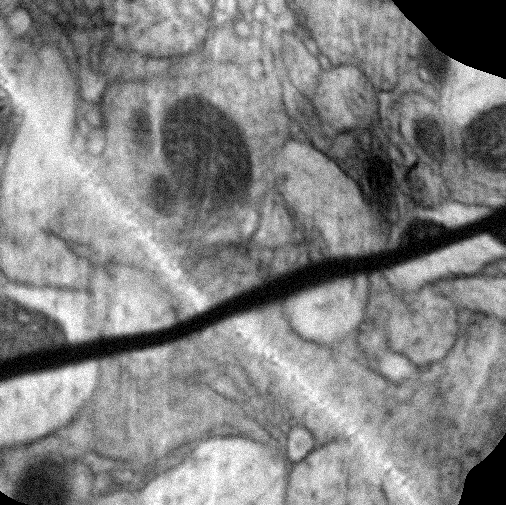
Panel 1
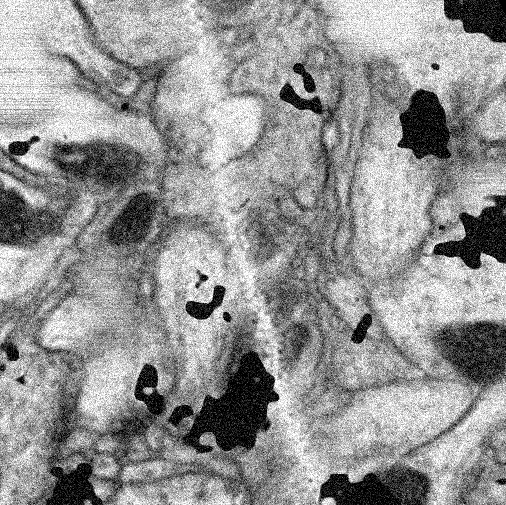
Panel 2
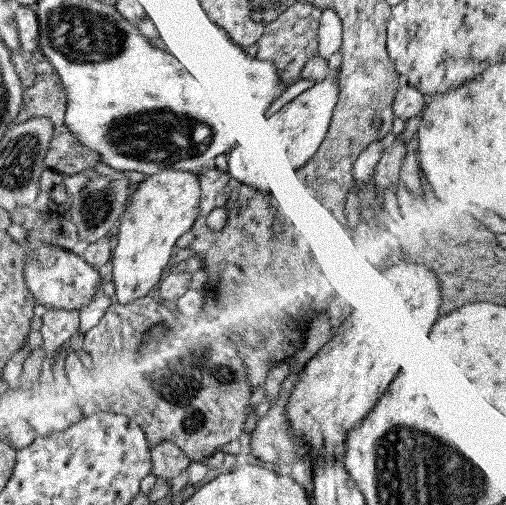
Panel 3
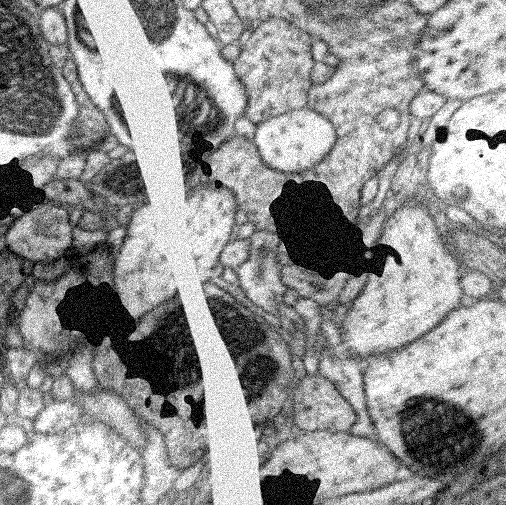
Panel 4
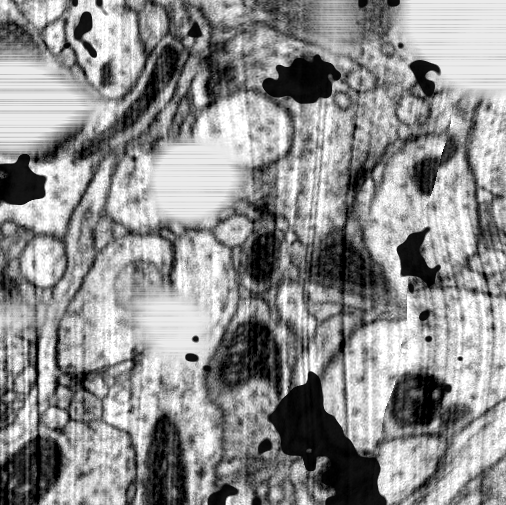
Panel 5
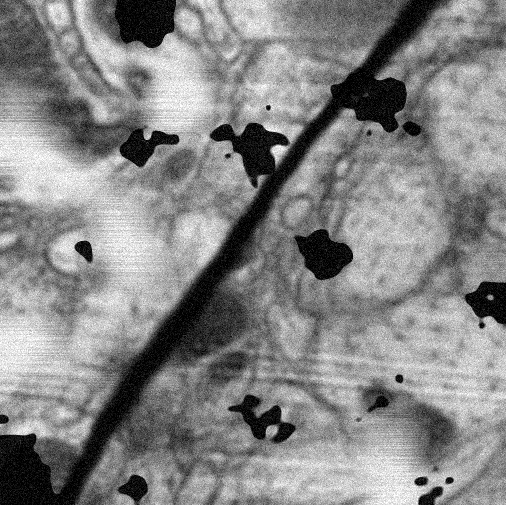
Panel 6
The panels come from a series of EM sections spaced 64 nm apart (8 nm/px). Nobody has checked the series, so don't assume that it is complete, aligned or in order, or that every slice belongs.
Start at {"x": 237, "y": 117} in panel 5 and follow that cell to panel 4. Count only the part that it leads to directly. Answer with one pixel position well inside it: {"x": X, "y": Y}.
{"x": 298, "y": 142}

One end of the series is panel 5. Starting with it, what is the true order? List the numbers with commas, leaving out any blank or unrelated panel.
5, 6, 2, 4, 1, 3

